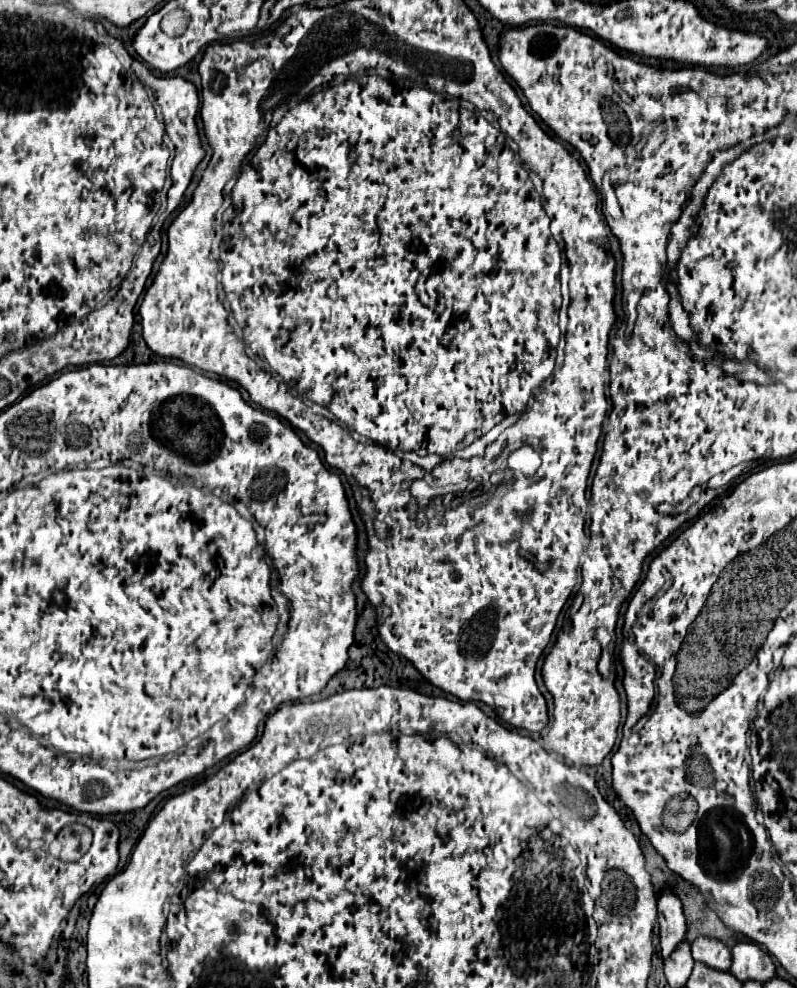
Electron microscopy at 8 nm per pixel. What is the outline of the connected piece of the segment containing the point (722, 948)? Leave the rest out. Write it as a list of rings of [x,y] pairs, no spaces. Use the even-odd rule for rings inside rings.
[[[701,936],[691,944],[691,954],[695,962],[701,962],[713,970],[727,972],[731,966],[731,950],[723,944],[717,942],[715,938]]]

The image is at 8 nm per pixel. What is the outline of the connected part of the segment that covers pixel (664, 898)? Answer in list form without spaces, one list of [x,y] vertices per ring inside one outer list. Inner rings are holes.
[[[665,890],[659,896],[657,906],[659,906],[659,940],[661,940],[659,948],[665,960],[669,958],[669,954],[673,954],[673,950],[677,950],[681,942],[685,942],[687,924],[681,910],[681,900],[671,890]]]

